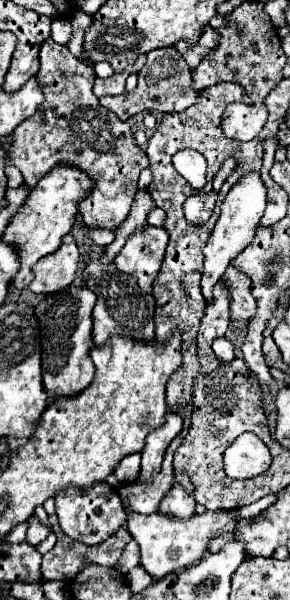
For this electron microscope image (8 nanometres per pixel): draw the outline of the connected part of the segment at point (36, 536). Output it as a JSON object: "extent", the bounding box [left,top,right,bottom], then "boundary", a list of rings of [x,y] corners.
{"extent":[27,517,49,545],"boundary":[[[29,517],[27,519],[29,521],[29,531],[27,531],[27,541],[31,543],[31,545],[37,545],[37,543],[41,543],[45,537],[47,537],[47,533],[49,533],[49,529],[37,519],[37,517]]]}

